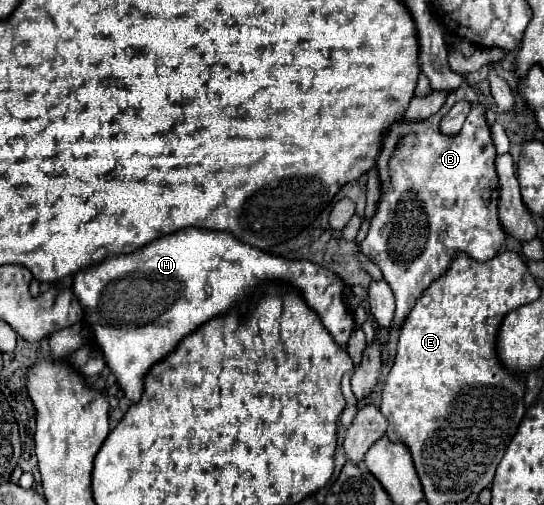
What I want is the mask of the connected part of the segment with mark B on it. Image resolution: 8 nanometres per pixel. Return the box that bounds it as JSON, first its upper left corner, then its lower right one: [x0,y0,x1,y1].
[360,84,506,334]

